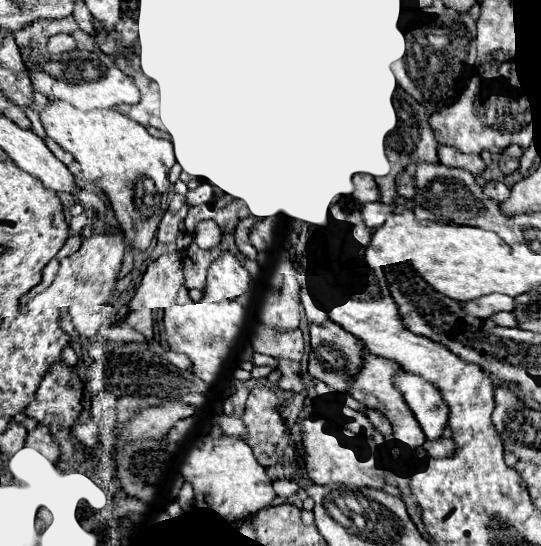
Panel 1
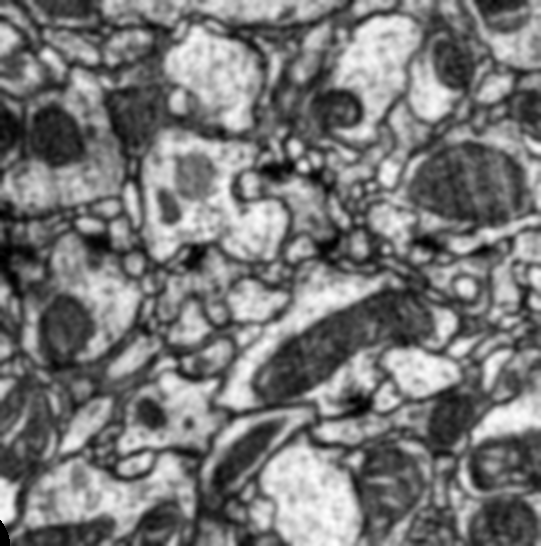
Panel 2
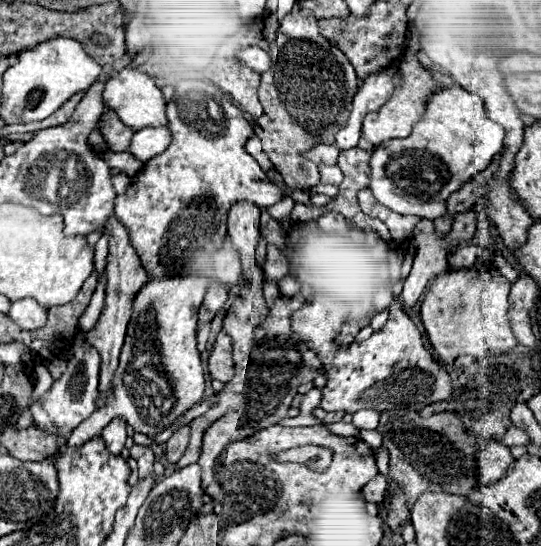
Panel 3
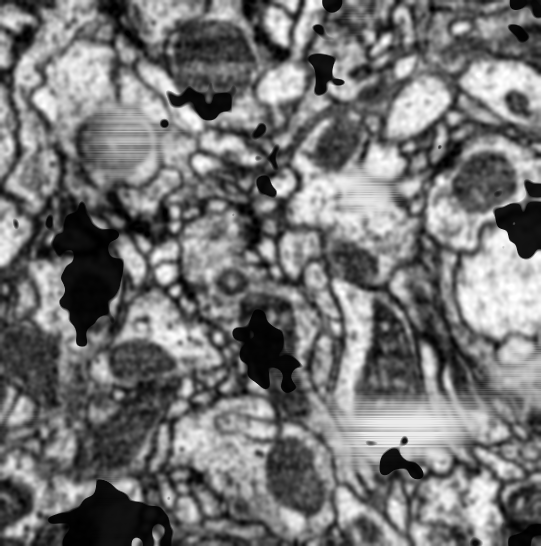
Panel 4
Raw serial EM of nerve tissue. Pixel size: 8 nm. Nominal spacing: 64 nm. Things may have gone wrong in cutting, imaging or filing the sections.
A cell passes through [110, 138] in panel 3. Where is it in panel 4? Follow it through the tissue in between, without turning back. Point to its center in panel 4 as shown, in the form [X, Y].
[419, 160]

